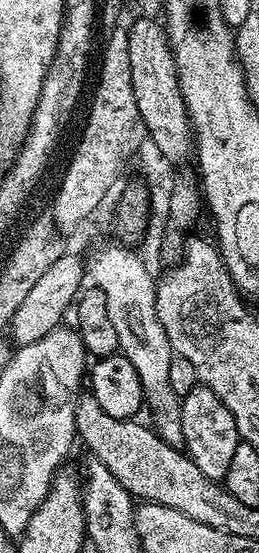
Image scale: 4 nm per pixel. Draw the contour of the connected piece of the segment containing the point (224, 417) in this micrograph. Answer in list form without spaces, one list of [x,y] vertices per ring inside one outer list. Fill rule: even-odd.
[[[198,385],[181,399],[179,404],[181,413],[181,433],[185,444],[185,454],[205,473],[205,477],[216,481],[226,480],[229,473],[229,464],[233,461],[233,452],[241,442],[237,421],[233,421],[233,413],[213,393],[213,389]]]

